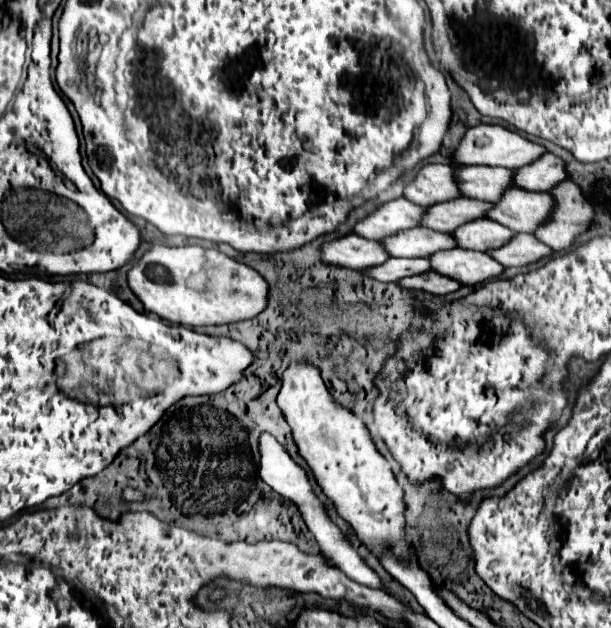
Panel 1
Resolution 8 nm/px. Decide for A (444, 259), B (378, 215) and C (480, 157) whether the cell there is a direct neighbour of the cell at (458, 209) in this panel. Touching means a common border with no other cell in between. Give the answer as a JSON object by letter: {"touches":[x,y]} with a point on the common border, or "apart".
{"A":"apart","B":{"touches":[420,216]},"C":"apart"}

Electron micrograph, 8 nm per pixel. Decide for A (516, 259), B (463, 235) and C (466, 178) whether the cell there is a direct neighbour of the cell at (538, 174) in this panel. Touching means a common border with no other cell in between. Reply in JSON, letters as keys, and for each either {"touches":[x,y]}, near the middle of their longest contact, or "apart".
{"A":"apart","B":"apart","C":{"touches":[512,179]}}

